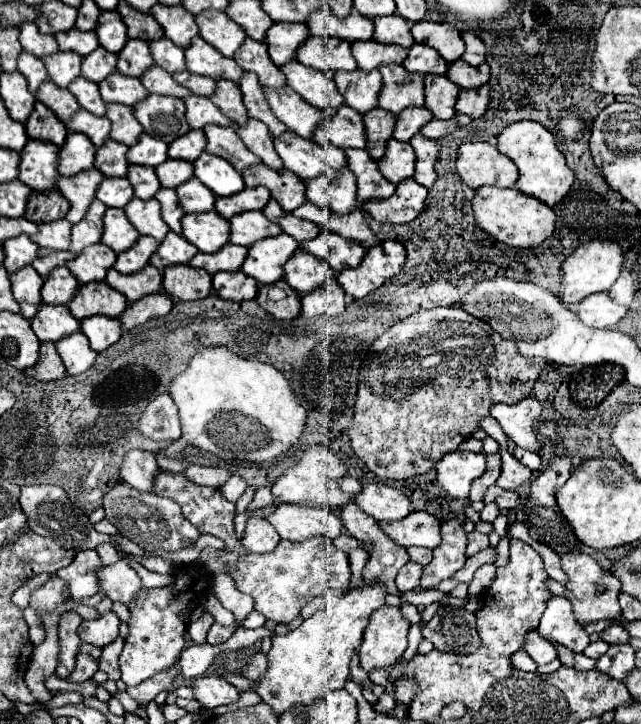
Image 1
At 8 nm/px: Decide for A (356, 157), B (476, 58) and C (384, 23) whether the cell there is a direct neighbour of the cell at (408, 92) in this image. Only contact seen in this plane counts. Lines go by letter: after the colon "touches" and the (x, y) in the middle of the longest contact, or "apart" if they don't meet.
A: apart
B: apart
C: apart

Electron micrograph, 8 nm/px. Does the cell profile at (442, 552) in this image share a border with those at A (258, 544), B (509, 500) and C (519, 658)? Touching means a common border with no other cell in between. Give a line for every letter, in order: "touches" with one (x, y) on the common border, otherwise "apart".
A: apart
B: apart
C: apart

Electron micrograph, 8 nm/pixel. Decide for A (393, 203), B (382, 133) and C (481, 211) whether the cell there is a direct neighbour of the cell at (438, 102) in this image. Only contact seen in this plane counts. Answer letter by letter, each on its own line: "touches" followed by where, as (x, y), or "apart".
A: apart
B: apart
C: apart

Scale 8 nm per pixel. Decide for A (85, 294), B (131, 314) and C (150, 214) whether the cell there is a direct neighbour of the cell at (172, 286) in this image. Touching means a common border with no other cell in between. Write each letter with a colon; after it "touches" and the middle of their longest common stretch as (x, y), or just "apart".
A: apart
B: touches (169, 295)
C: apart

